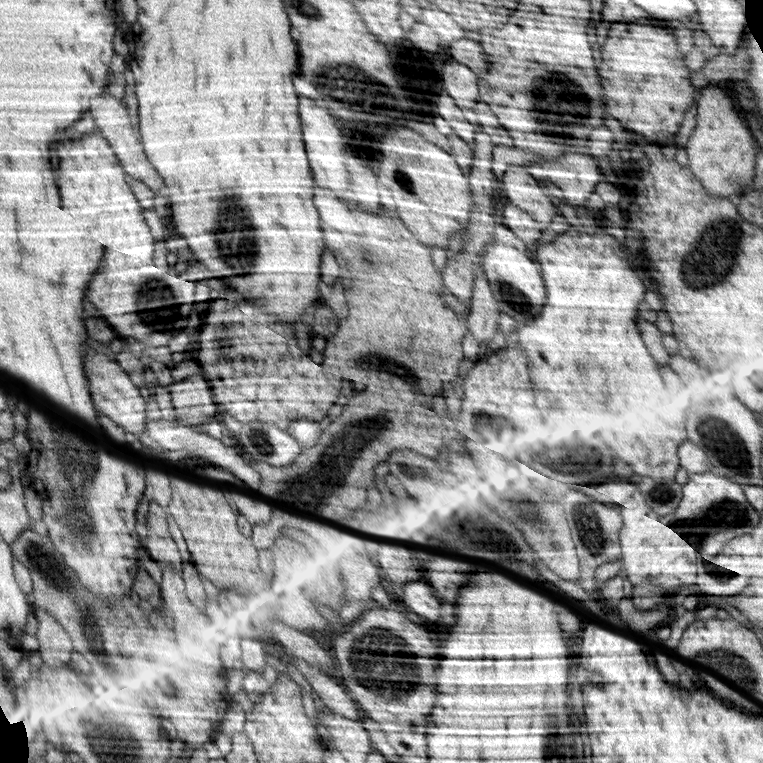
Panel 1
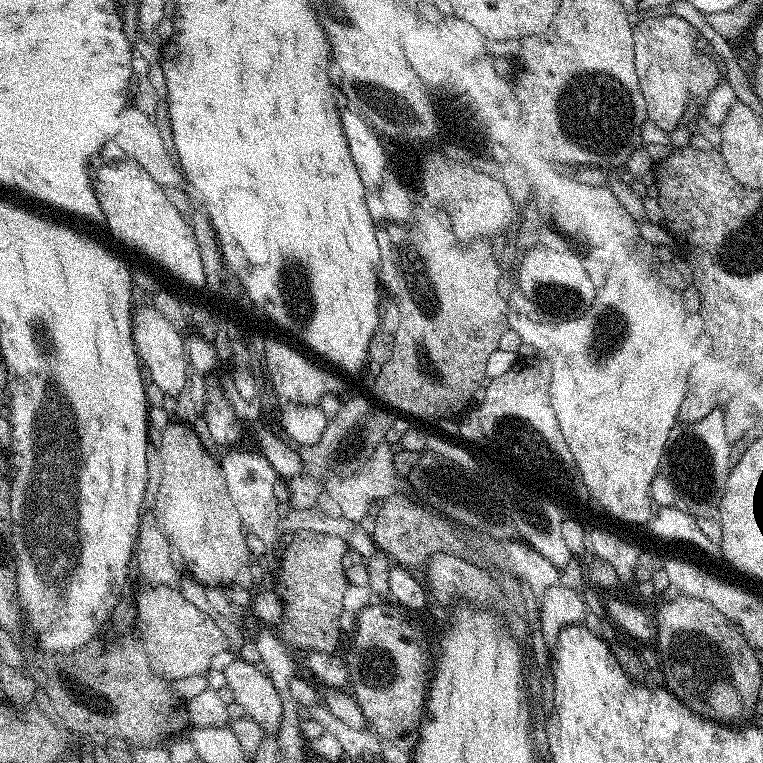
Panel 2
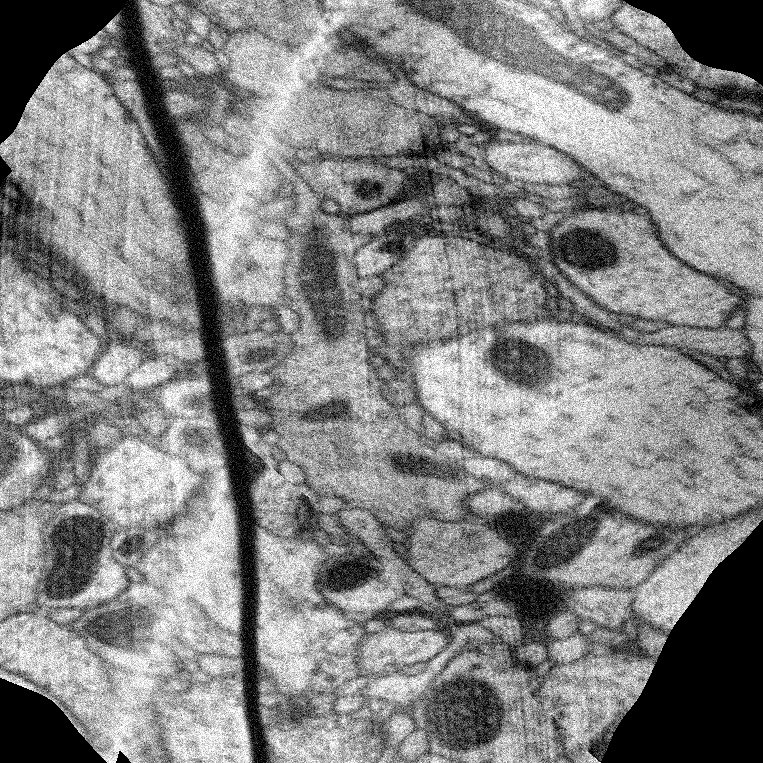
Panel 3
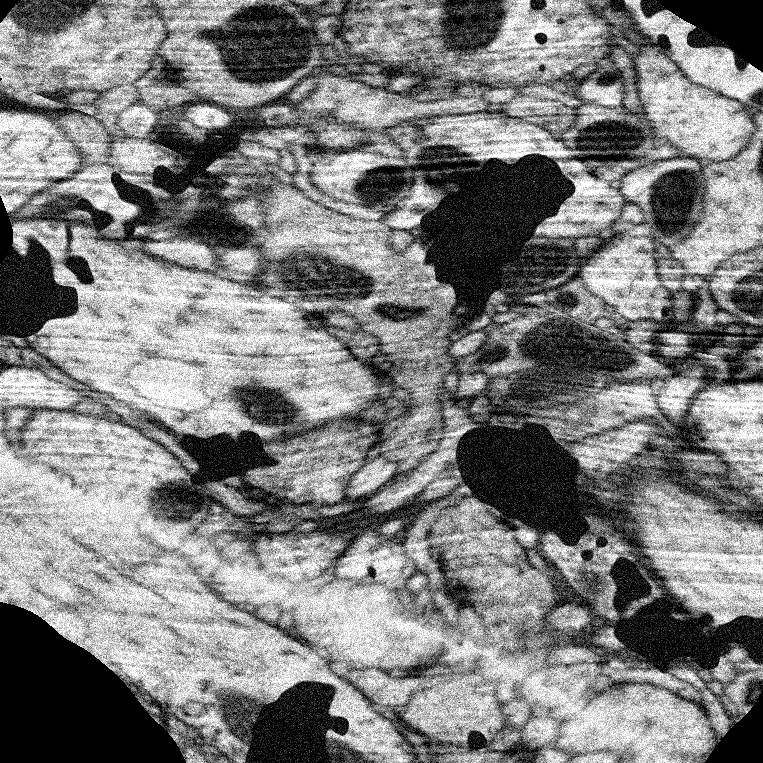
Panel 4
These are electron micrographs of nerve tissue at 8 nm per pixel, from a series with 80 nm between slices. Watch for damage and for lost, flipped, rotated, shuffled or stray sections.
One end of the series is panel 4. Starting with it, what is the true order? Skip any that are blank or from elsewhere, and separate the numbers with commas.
4, 2, 3, 1

